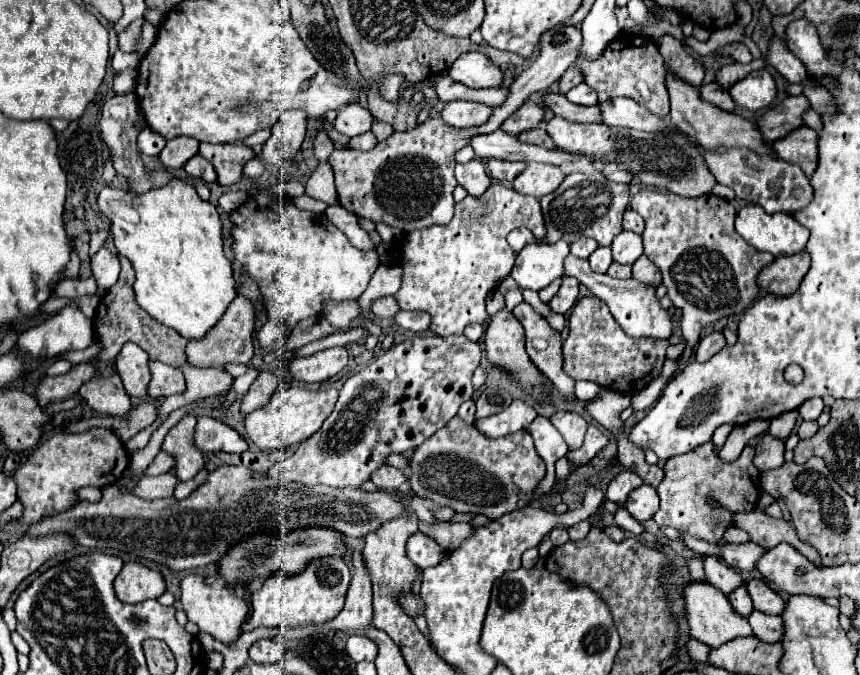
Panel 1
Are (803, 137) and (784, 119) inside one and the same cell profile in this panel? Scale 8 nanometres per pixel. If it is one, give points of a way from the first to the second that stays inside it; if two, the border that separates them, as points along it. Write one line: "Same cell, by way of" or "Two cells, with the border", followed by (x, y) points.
Two cells, with the border (772, 144), (775, 141), (778, 141), (779, 139), (787, 138), (793, 131), (796, 131), (797, 129), (799, 129), (799, 127), (802, 127), (804, 125)

